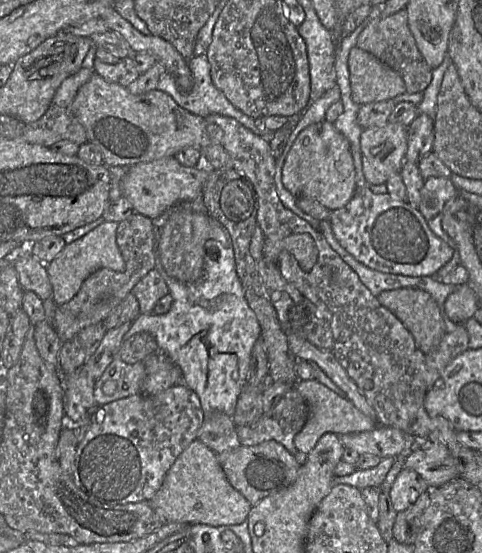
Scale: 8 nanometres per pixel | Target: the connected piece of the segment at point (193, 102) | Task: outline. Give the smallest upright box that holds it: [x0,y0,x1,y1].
[156,54,274,138]

